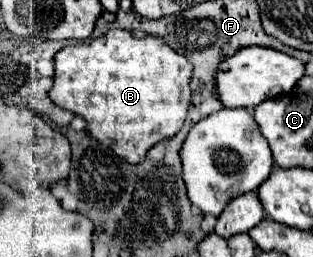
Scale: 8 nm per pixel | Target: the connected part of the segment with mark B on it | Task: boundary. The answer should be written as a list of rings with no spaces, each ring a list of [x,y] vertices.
[[[111,29],[91,43],[69,45],[55,55],[55,83],[49,91],[49,97],[57,105],[89,121],[91,137],[111,147],[129,163],[141,163],[153,145],[165,137],[173,137],[183,127],[191,101],[191,77],[193,65],[189,65],[189,59],[169,49],[161,37],[135,37],[127,29]]]

